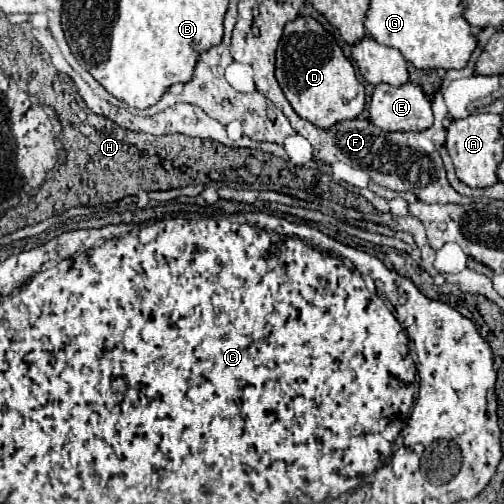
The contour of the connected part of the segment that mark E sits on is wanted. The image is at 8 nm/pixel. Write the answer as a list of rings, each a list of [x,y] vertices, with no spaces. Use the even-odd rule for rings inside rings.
[[[412,82],[402,86],[378,84],[372,92],[368,112],[378,128],[394,132],[420,132],[434,122],[430,100]]]

